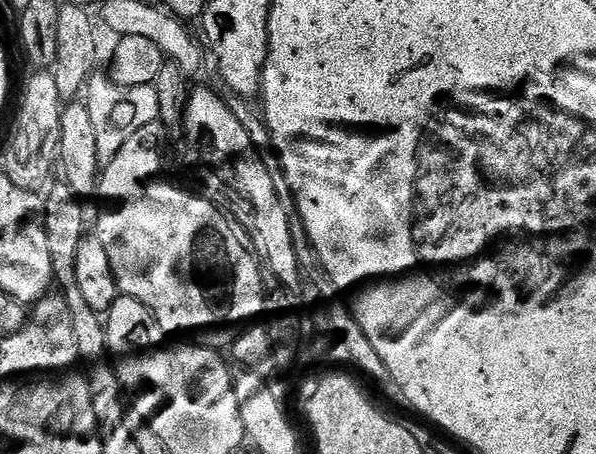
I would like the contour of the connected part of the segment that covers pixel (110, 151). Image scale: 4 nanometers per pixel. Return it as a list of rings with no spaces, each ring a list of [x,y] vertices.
[[[106,74],[98,75],[85,88],[85,102],[97,136],[97,157],[100,164],[106,165],[110,159],[117,157],[117,149],[121,149],[121,145],[125,145],[125,141],[129,141],[129,137],[137,133],[137,129],[158,120],[159,106],[154,86],[122,87]]]

